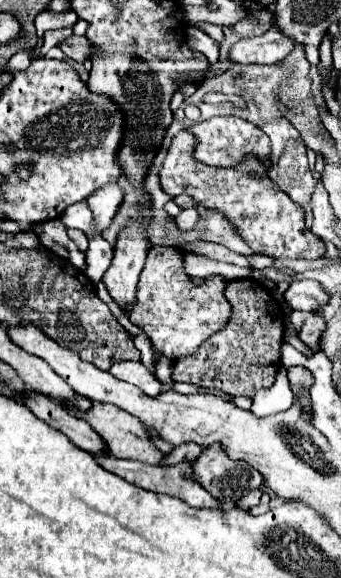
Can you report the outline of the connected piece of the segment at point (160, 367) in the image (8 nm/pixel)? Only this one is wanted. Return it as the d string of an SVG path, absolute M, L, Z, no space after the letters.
M159 357L159 361L157 361L157 367L155 367L155 375L161 379L161 383L165 385L165 387L169 387L169 389L173 389L173 381L171 381L171 369L173 369L173 361L171 359L167 359L167 357Z

